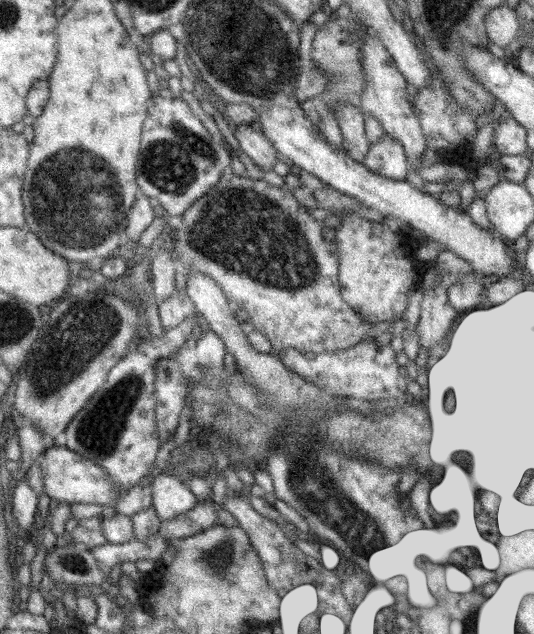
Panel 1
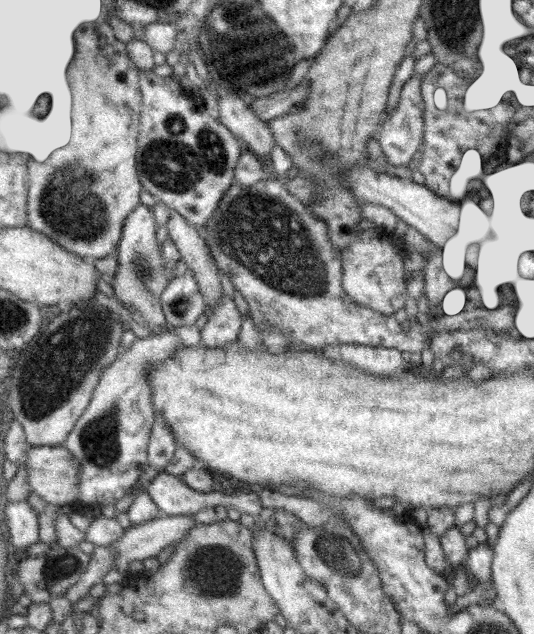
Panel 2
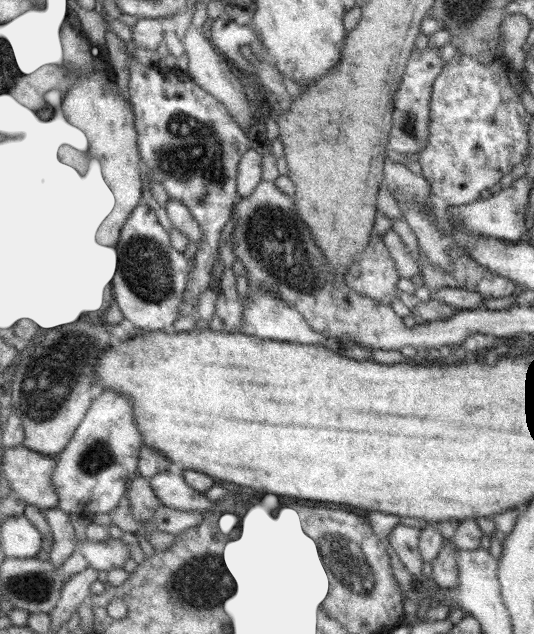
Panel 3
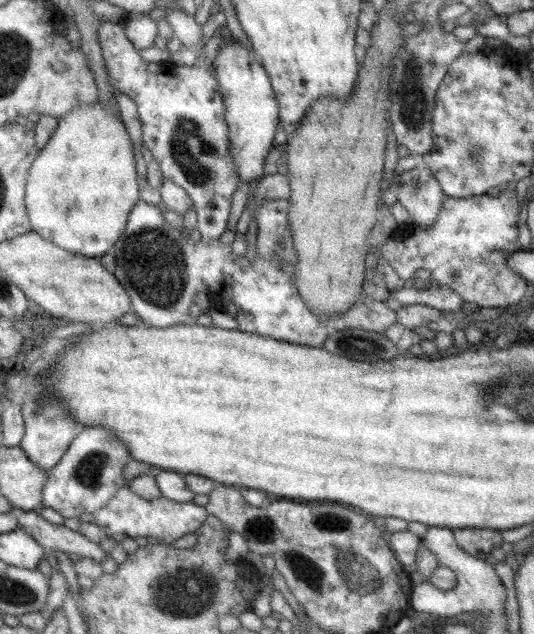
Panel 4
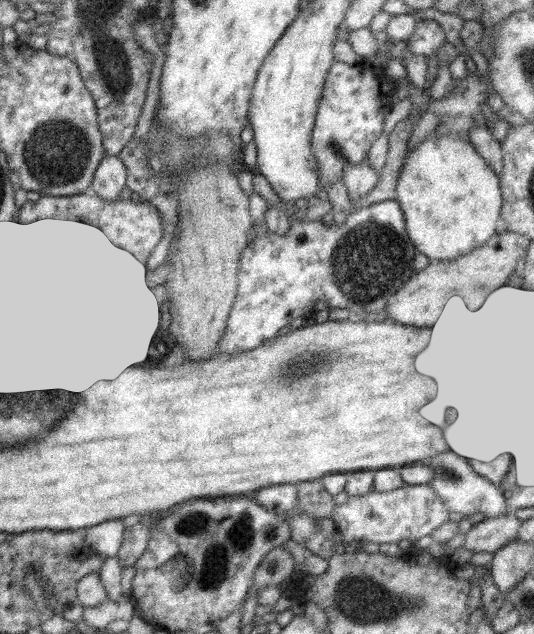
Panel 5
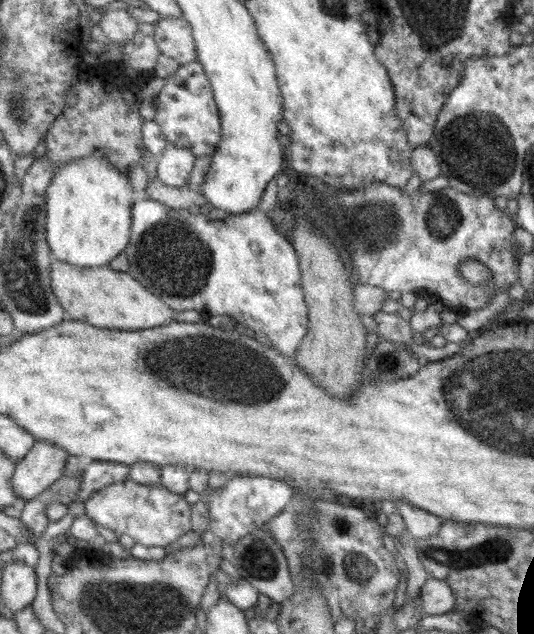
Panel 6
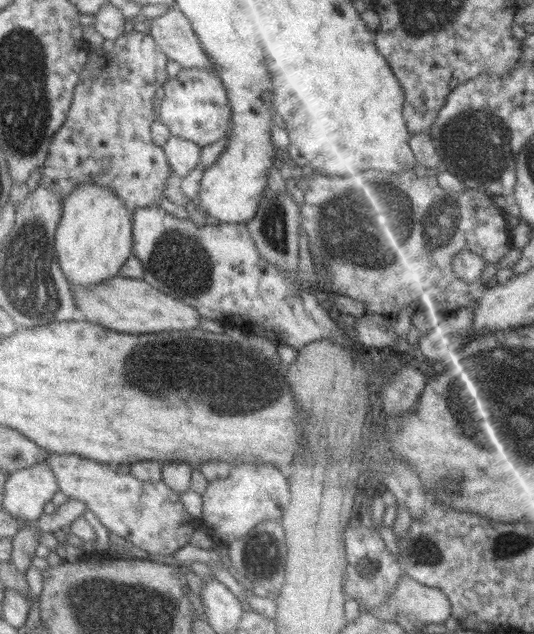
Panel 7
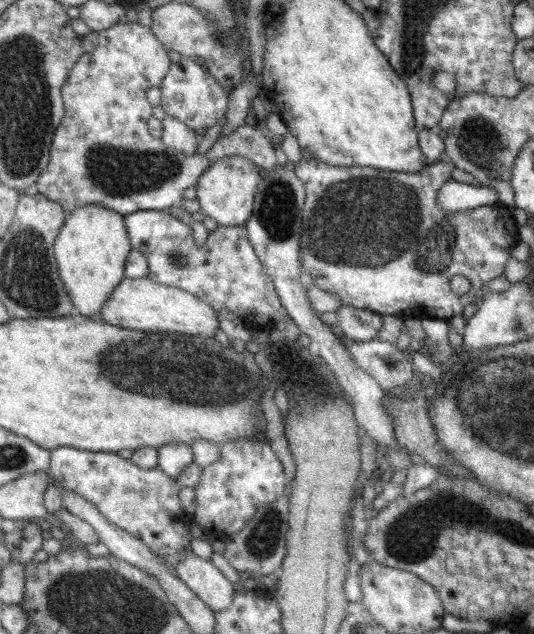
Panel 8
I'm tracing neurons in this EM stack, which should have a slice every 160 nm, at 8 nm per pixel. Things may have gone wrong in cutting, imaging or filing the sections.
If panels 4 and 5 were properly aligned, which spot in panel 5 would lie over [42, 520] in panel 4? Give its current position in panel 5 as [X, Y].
[491, 520]

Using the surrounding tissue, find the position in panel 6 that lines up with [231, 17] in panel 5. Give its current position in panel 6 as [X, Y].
[302, 17]

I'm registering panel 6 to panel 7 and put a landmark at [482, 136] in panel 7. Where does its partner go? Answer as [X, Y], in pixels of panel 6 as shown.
[484, 140]

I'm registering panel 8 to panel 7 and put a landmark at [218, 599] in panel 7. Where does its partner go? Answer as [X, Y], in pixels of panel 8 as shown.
[216, 595]

